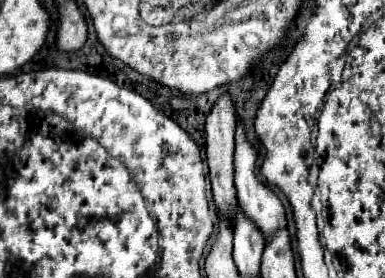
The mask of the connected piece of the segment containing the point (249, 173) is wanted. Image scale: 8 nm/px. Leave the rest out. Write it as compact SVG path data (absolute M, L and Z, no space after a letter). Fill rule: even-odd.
M237 119L237 131L235 131L235 189L237 189L237 199L239 199L239 205L247 211L247 215L251 215L251 219L255 219L255 225L261 227L265 239L269 239L277 229L285 227L285 209L283 209L279 197L255 175L257 159L259 159L259 151L247 139L243 121Z

